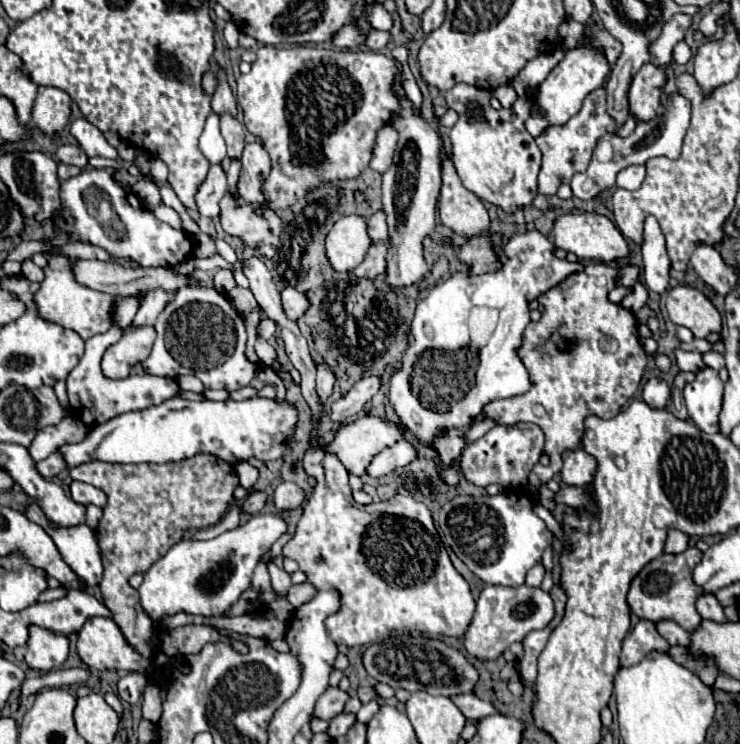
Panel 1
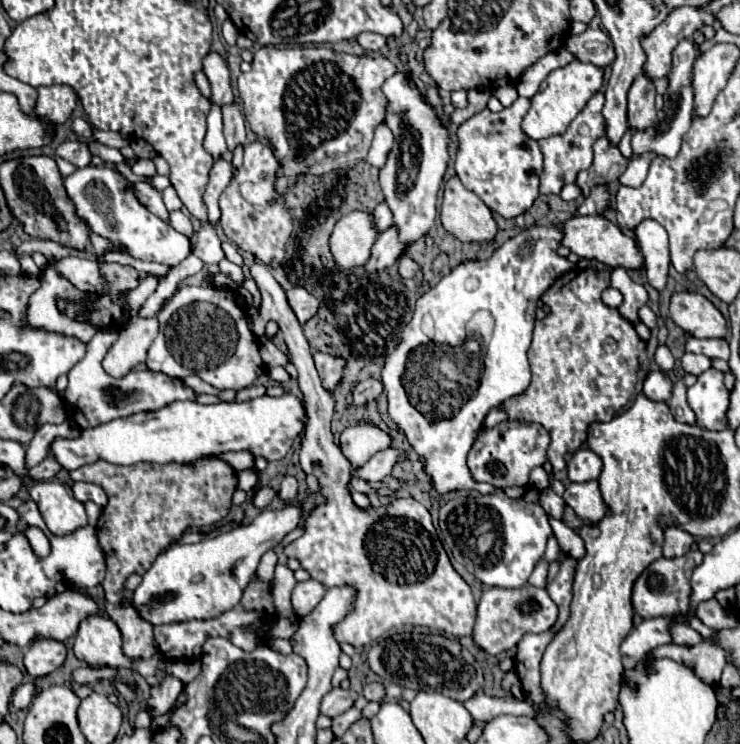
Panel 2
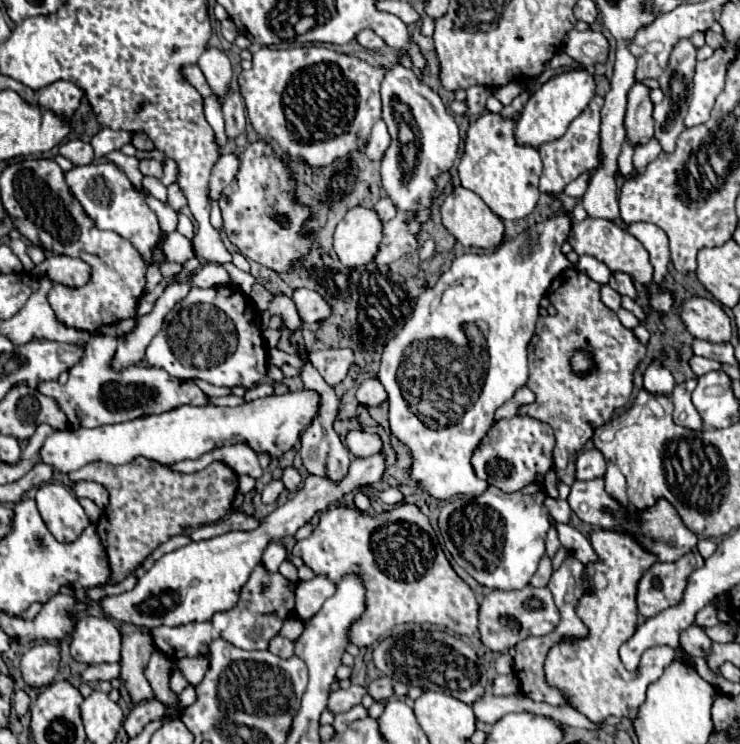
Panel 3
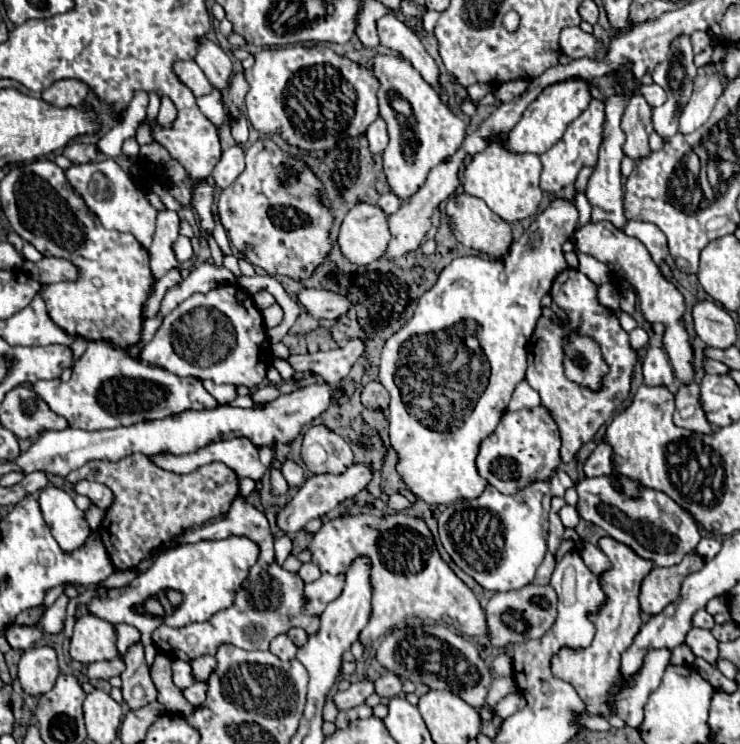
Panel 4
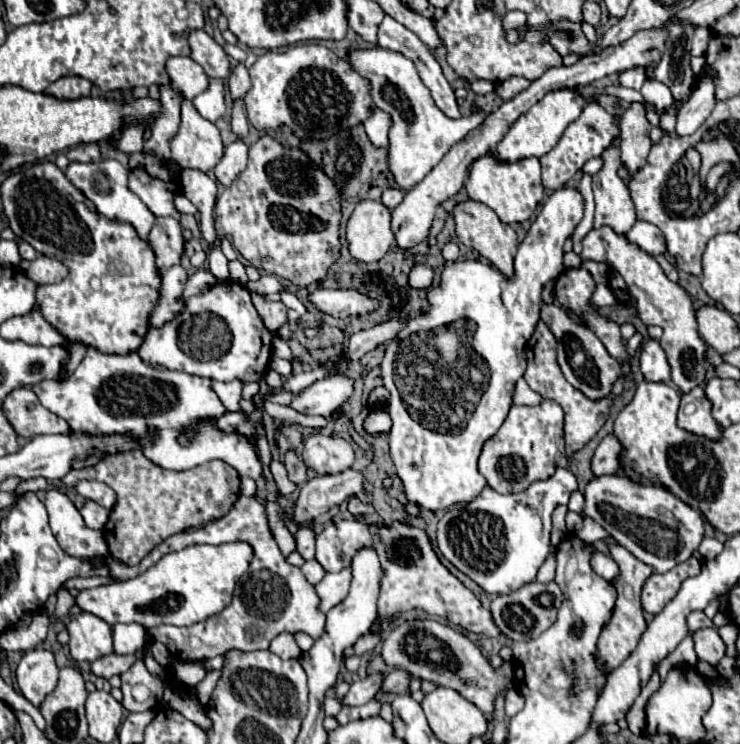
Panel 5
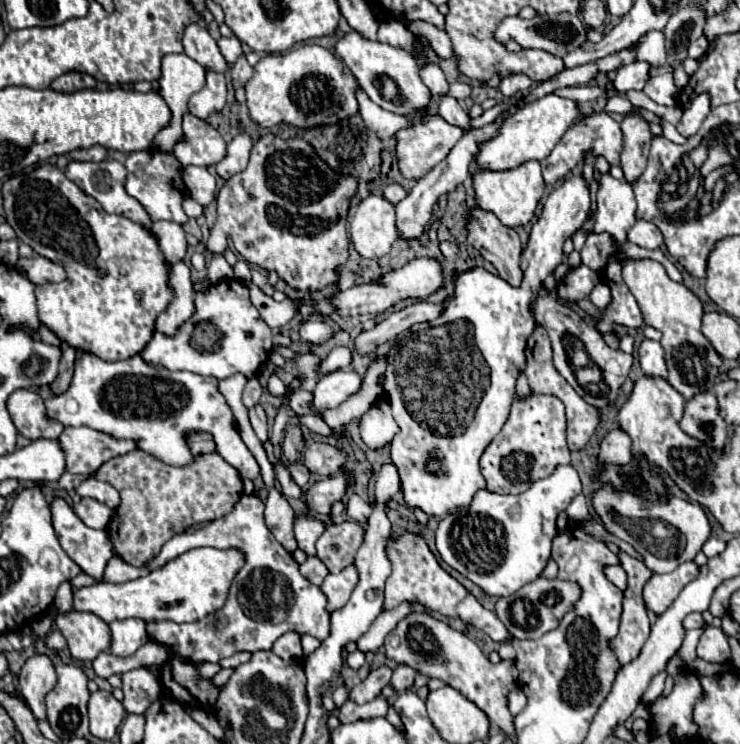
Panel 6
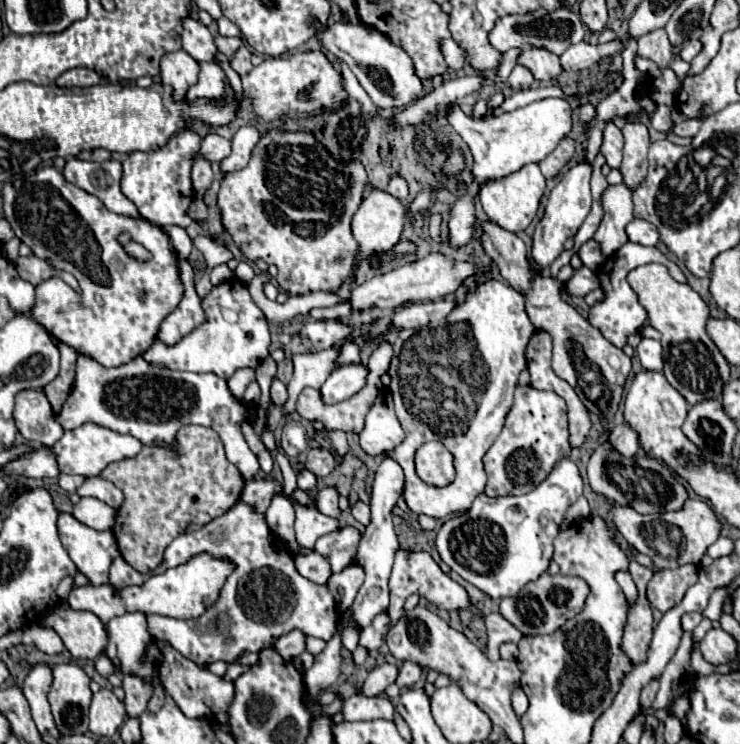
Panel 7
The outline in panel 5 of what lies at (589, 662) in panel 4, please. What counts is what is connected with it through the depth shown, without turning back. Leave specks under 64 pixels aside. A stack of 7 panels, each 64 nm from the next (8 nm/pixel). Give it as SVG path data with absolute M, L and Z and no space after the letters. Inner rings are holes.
M612 544L610 546L610 556L620 566L620 578L614 584L614 588L618 590L618 606L614 608L614 618L610 620L610 626L606 626L606 630L600 634L600 640L598 640L598 654L600 654L600 660L604 662L602 668L606 668L608 672L612 672L614 668L618 668L636 650L642 634L646 632L644 610L642 610L642 604L640 604L640 590L642 590L644 582L648 580L648 576L654 572L650 566L646 566L644 562L640 562L624 546Z

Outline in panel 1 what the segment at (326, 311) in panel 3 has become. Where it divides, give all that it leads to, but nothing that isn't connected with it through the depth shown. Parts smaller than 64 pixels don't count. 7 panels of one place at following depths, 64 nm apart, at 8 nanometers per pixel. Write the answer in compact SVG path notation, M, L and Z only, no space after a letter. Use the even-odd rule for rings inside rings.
M284 288L282 290L282 306L284 306L288 318L298 320L310 308L310 300L306 298L306 294L302 294L302 292L294 290L294 288Z

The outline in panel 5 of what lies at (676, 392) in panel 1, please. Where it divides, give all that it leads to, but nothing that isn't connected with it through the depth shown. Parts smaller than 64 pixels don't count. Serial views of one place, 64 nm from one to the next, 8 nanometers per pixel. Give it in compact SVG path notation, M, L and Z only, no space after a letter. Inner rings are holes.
M694 388L690 394L682 394L678 410L678 426L708 440L722 438L722 426L712 416L712 402L702 388Z

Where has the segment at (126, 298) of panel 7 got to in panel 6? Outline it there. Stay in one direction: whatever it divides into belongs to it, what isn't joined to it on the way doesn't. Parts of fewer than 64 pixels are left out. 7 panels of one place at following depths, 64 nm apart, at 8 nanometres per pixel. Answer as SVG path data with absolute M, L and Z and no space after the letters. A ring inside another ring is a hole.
M40 164L22 176L10 178L2 186L2 196L6 222L14 228L18 240L28 244L36 254L64 266L70 274L64 282L36 286L40 322L62 342L90 352L104 362L120 362L140 354L152 340L158 314L174 300L174 290L168 284L170 264L156 236L142 224L118 214L108 214L92 196L84 194L52 164Z

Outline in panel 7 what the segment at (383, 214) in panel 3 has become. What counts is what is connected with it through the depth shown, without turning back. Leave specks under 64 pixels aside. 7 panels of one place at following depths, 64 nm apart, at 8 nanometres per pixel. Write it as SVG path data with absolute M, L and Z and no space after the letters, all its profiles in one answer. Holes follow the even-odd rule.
M394 174L392 178L390 178L390 184L388 184L388 188L386 188L390 194L394 194L398 200L406 200L408 198L408 182L404 180L404 176L400 176L400 174Z

